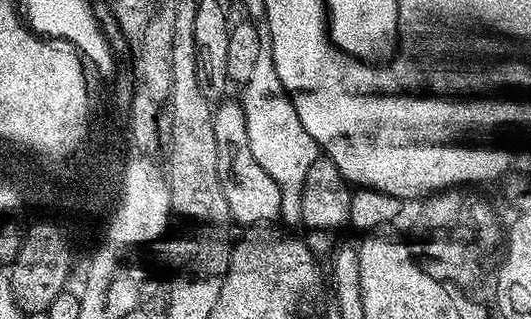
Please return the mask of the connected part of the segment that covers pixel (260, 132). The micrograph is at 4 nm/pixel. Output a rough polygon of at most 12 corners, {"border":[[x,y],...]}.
{"border":[[272,36],[240,101],[252,156],[280,188],[281,221],[301,223],[319,157],[276,76]]}

